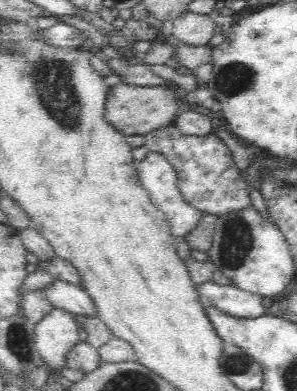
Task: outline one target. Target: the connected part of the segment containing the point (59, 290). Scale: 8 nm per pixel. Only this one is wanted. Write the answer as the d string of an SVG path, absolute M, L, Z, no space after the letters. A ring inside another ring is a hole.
M54 279L41 291L54 309L65 309L65 312L74 315L95 316L95 305L91 297L77 284Z

